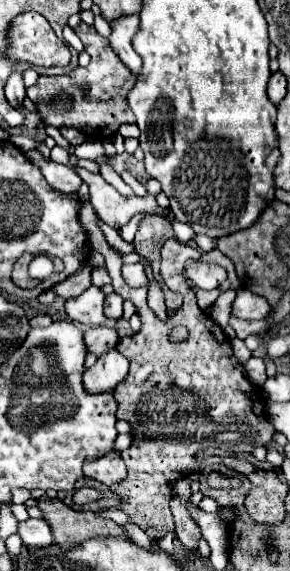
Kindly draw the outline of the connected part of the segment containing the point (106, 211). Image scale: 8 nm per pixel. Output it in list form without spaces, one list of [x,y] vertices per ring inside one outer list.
[[[73,167],[71,169],[83,179],[83,183],[89,185],[89,195],[91,195],[91,205],[95,207],[97,215],[111,225],[113,229],[121,229],[135,213],[147,211],[147,213],[161,213],[161,215],[169,215],[169,219],[173,219],[171,211],[163,211],[157,203],[153,195],[147,197],[133,197],[133,199],[125,199],[117,193],[115,187],[111,187],[109,183],[105,183],[105,179],[99,173],[91,173],[83,167]]]

